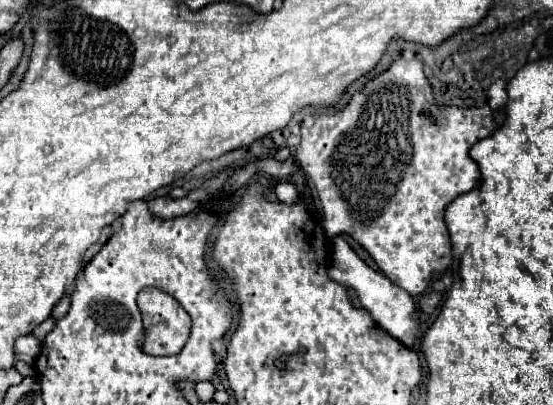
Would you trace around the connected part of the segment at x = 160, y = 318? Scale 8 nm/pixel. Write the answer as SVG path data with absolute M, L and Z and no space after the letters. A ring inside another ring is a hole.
M142 289L138 295L138 307L142 313L142 321L146 327L146 343L144 351L148 355L176 355L188 341L190 333L190 315L182 309L182 305L168 293L160 289Z

